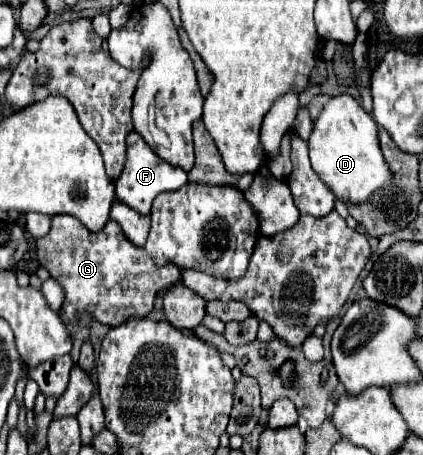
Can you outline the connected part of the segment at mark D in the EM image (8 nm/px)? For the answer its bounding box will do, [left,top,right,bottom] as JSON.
[307,93,391,203]

